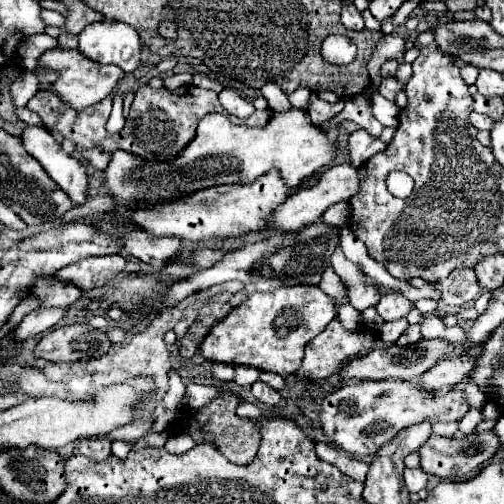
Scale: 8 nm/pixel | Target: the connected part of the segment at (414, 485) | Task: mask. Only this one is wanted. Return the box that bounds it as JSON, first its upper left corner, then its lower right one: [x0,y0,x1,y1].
[404,469,428,493]

